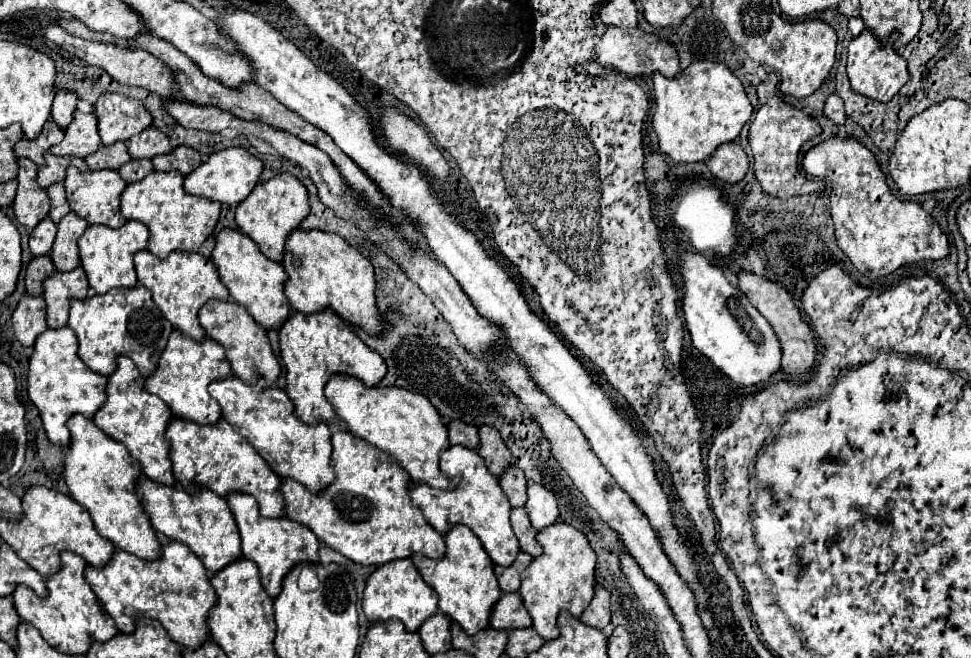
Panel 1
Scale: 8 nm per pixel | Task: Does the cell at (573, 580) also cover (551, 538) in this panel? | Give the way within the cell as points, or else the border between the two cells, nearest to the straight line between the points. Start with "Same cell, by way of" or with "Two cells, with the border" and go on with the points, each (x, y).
Same cell, by way of (563, 576)

